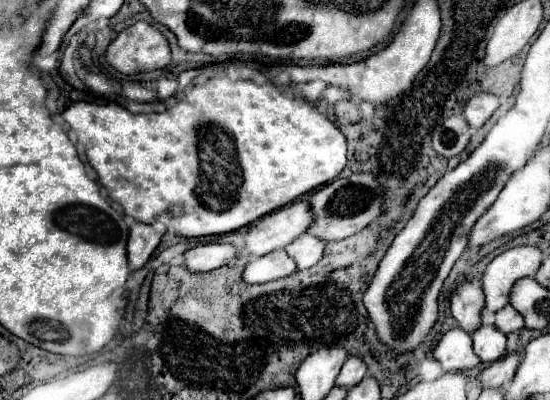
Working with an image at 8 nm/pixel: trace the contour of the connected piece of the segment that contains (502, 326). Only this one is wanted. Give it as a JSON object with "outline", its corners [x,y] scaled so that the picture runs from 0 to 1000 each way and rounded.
{"outline":[[[925,760],[918,770],[911,770],[904,785],[900,785],[900,815],[915,830],[915,835],[925,835],[925,830],[940,830],[947,820],[955,820],[951,810],[951,790],[929,770]]]}

